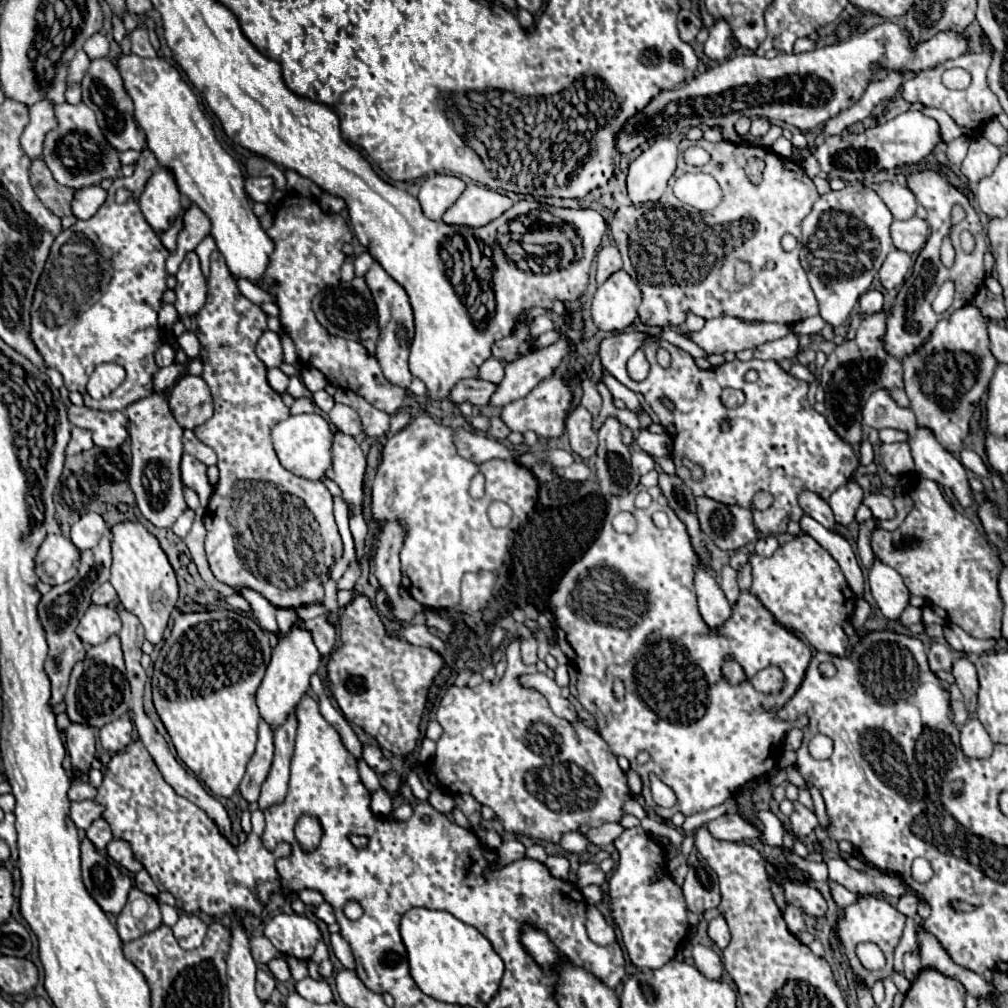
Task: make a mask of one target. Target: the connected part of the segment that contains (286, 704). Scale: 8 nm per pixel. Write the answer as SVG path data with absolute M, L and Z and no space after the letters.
M297 619L289 633L279 635L279 643L273 649L271 663L267 665L265 677L257 689L257 707L261 711L261 717L275 729L281 725L287 715L297 707L299 699L307 693L309 689L309 679L313 673L317 673L317 667L321 663L321 655L313 643L311 631L303 627L303 621Z

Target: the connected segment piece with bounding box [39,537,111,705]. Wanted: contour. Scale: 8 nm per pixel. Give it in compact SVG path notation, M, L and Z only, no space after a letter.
M101 537L99 545L93 547L91 553L93 553L93 561L81 561L79 573L71 581L53 587L47 595L41 597L41 603L39 603L39 617L41 617L41 623L43 623L45 633L47 633L47 641L49 641L49 657L47 657L47 663L45 663L45 671L51 679L51 689L53 689L51 705L57 705L65 697L65 689L69 685L71 669L77 661L81 661L85 657L85 649L83 649L81 639L75 635L75 627L77 627L79 619L83 617L83 613L87 611L87 607L91 605L91 593L101 583L109 581L111 539Z

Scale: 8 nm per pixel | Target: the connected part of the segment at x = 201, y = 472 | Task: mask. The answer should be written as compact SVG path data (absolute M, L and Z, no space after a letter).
M183 453L181 479L183 479L185 485L189 485L191 489L197 491L197 495L201 499L201 505L207 507L207 501L213 493L213 487L207 483L207 467L201 461L197 461L193 455Z

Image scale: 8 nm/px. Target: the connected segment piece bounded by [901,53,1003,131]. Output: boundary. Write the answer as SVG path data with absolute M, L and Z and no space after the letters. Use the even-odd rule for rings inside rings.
M965 53L965 55L961 55L961 57L953 59L953 61L945 61L945 65L937 65L937 69L927 69L925 73L917 73L913 77L907 77L907 81L903 83L901 95L909 103L921 101L925 107L945 109L959 125L965 125L965 127L969 127L973 131L979 131L979 127L987 119L991 119L991 117L995 117L995 115L999 115L1003 111L999 101L997 101L997 97L995 97L995 93L989 89L987 79L985 79L989 63L991 63L991 55L989 53ZM949 67L963 67L963 69L967 69L971 73L971 77L973 77L971 85L967 89L963 89L963 91L953 91L953 89L943 87L941 75Z

